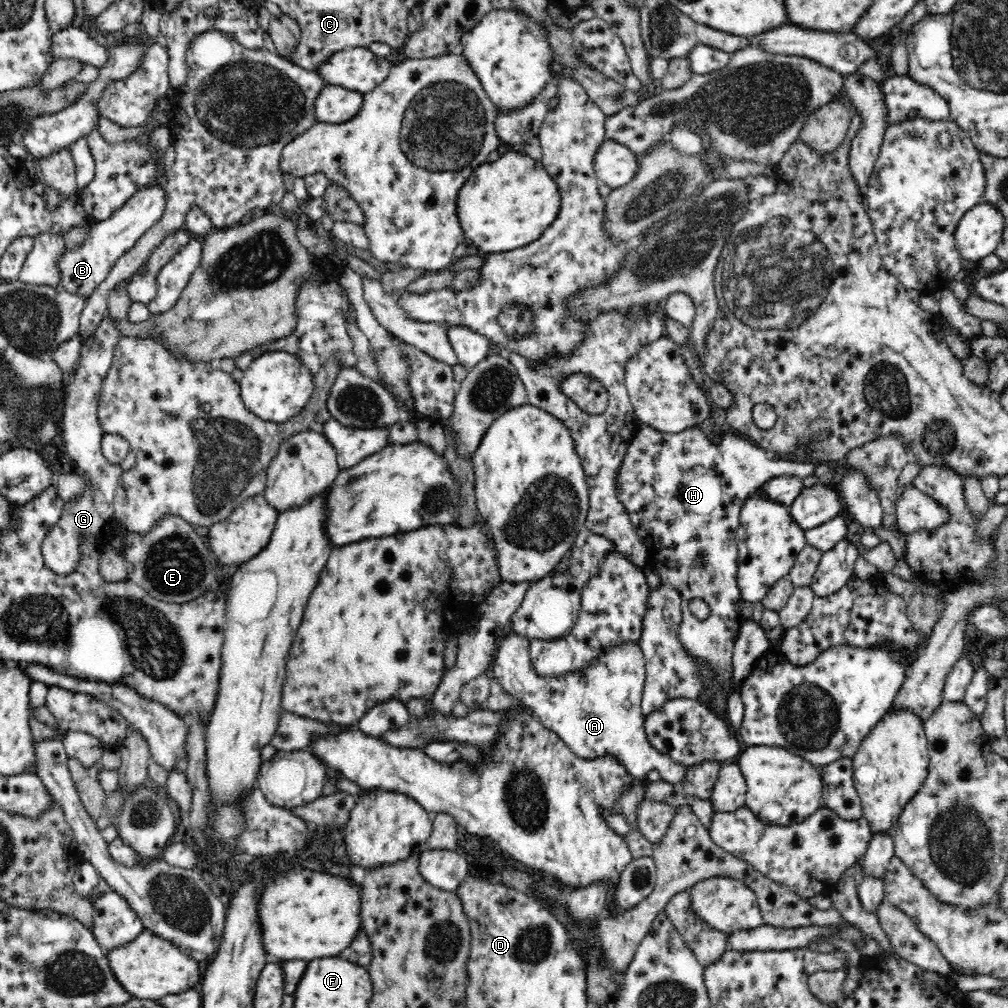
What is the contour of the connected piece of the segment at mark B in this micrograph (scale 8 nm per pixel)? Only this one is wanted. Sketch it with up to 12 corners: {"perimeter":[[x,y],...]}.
{"perimeter":[[164,166],[78,250],[62,284],[88,298],[165,209]]}

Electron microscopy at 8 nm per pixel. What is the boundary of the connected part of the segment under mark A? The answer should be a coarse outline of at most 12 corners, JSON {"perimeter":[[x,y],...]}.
{"perimeter":[[511,632],[490,674],[576,756],[610,753],[639,780],[689,766],[654,748],[639,645],[540,678]]}

